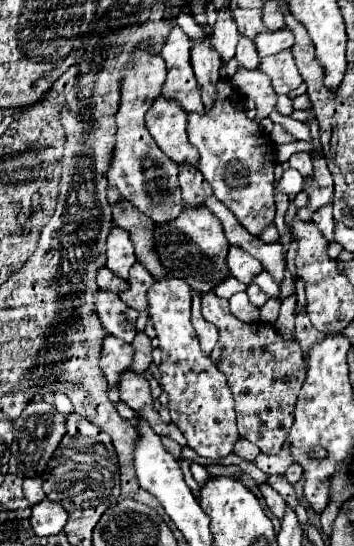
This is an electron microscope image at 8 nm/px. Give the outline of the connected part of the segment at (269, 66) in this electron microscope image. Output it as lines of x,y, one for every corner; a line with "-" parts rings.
289,50
263,58
259,70
265,72
271,78
273,88
275,88
277,94
289,94
291,90
295,90
303,82
301,74
295,66
295,58

